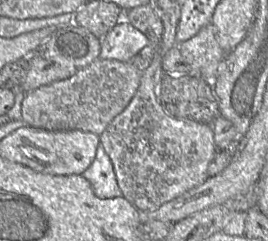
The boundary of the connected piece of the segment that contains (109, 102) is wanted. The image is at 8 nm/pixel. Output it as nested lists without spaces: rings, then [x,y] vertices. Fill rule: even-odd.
[[[95,59],[68,79],[26,93],[21,104],[26,127],[49,131],[80,130],[100,136],[134,97],[142,76],[130,62]]]

